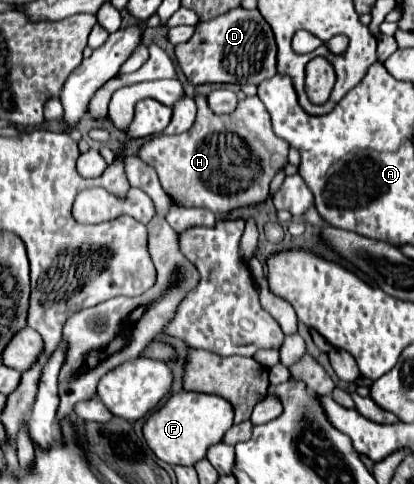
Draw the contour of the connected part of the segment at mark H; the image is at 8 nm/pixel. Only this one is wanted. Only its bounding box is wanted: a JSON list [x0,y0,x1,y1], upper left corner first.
[138,95,288,215]

